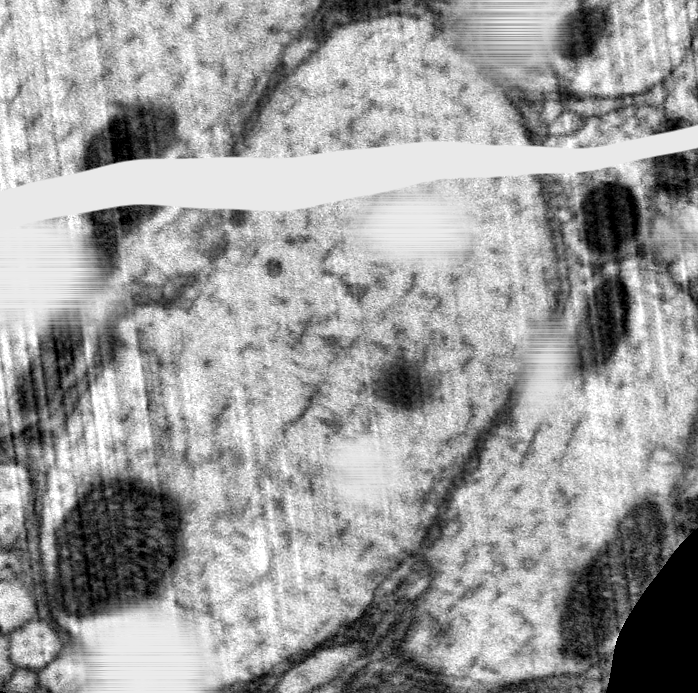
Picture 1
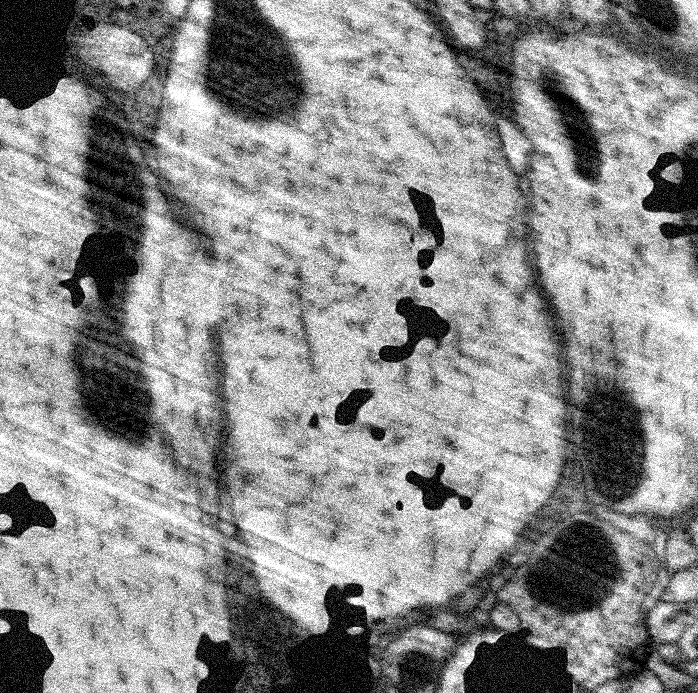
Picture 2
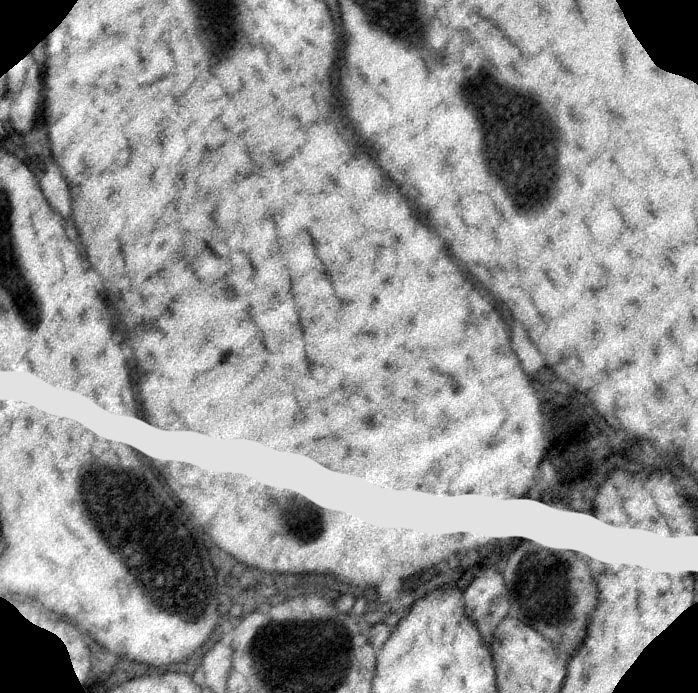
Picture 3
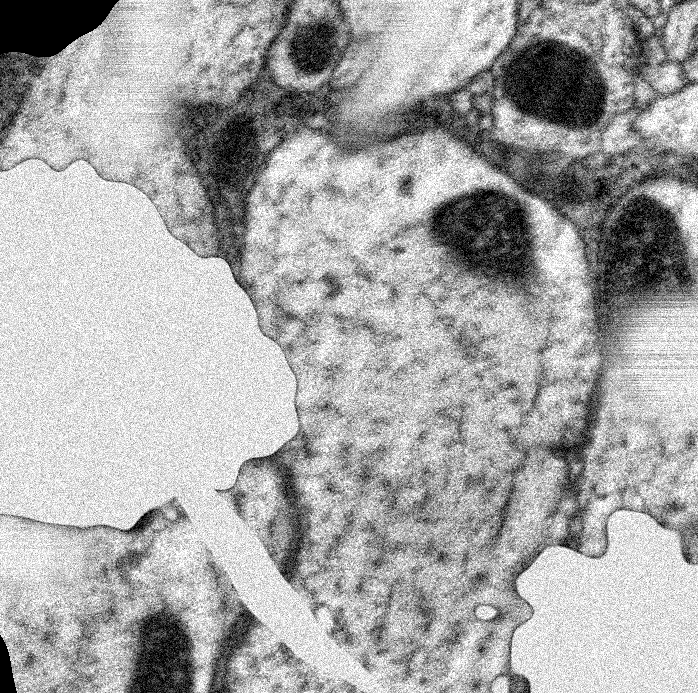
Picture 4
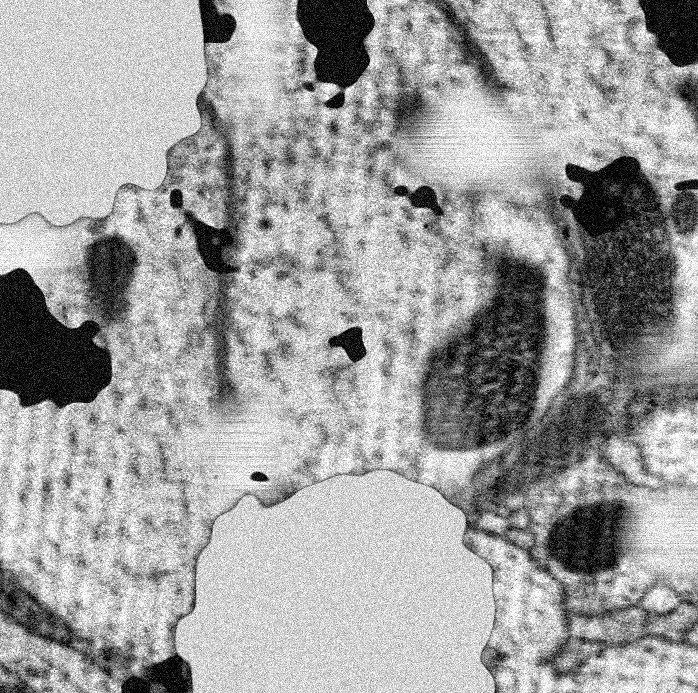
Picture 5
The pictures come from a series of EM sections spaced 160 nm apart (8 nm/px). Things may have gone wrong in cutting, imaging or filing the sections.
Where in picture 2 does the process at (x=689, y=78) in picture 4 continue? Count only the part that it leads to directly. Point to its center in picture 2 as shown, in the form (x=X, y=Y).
(x=686, y=586)

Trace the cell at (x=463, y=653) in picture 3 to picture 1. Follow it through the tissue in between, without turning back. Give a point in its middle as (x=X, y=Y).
(x=618, y=24)

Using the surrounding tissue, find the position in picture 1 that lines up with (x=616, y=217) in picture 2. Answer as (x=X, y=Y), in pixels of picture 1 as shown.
(x=500, y=571)

